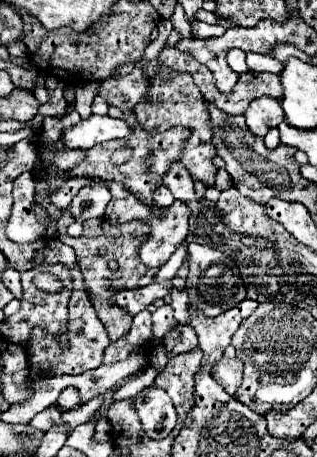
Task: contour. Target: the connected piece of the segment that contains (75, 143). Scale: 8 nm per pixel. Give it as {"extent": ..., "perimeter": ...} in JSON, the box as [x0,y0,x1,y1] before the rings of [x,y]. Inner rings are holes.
{"extent":[63,115,133,149],"perimeter":[[[91,115],[75,127],[63,131],[63,141],[69,149],[89,149],[97,143],[109,139],[129,139],[133,129],[123,119],[113,119],[109,115]]]}

